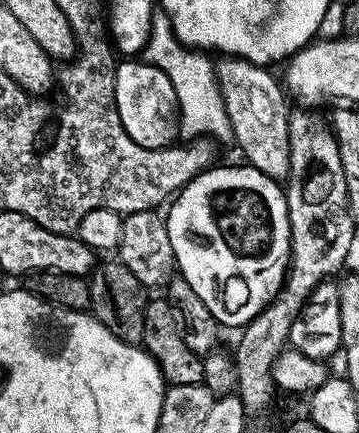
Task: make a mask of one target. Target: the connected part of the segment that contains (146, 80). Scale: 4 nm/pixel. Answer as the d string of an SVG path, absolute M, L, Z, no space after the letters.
M122 59L117 62L112 84L120 123L124 123L124 131L128 131L128 135L132 135L132 139L140 143L140 147L164 149L175 144L179 136L178 100L172 79L168 79L164 71L160 71L155 65L147 65L142 59Z

